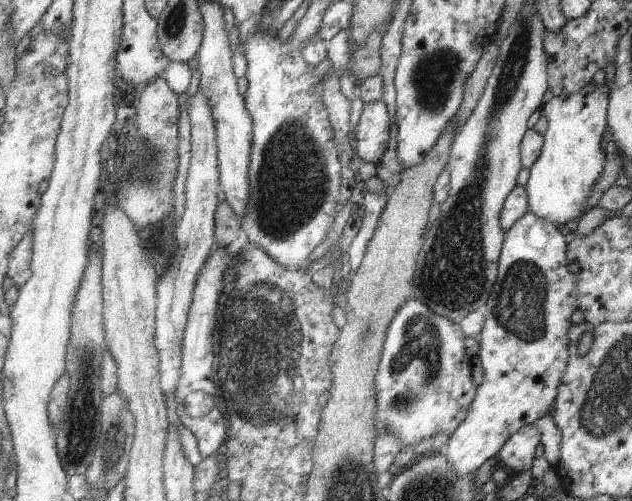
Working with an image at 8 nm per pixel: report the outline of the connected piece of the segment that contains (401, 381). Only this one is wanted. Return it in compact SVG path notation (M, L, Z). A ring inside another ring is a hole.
M416 298L410 299L396 313L387 332L379 373L376 375L378 434L382 429L388 429L401 440L403 446L417 445L422 442L422 438L433 437L437 432L452 436L463 424L479 390L472 380L474 359L466 352L465 335L460 323L439 315Z

